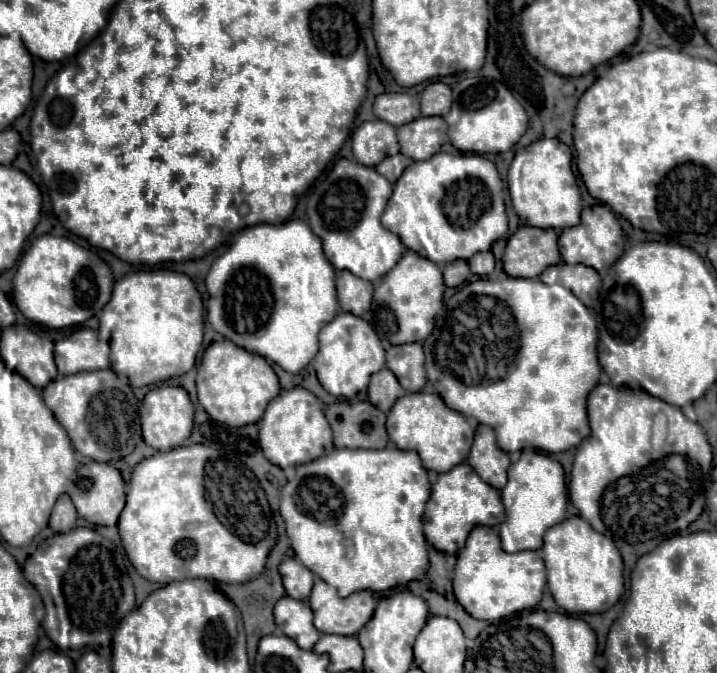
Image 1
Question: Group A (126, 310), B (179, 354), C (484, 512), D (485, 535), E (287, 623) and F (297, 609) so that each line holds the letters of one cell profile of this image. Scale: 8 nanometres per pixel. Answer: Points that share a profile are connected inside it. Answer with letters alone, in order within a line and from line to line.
A B
C
D
E F

